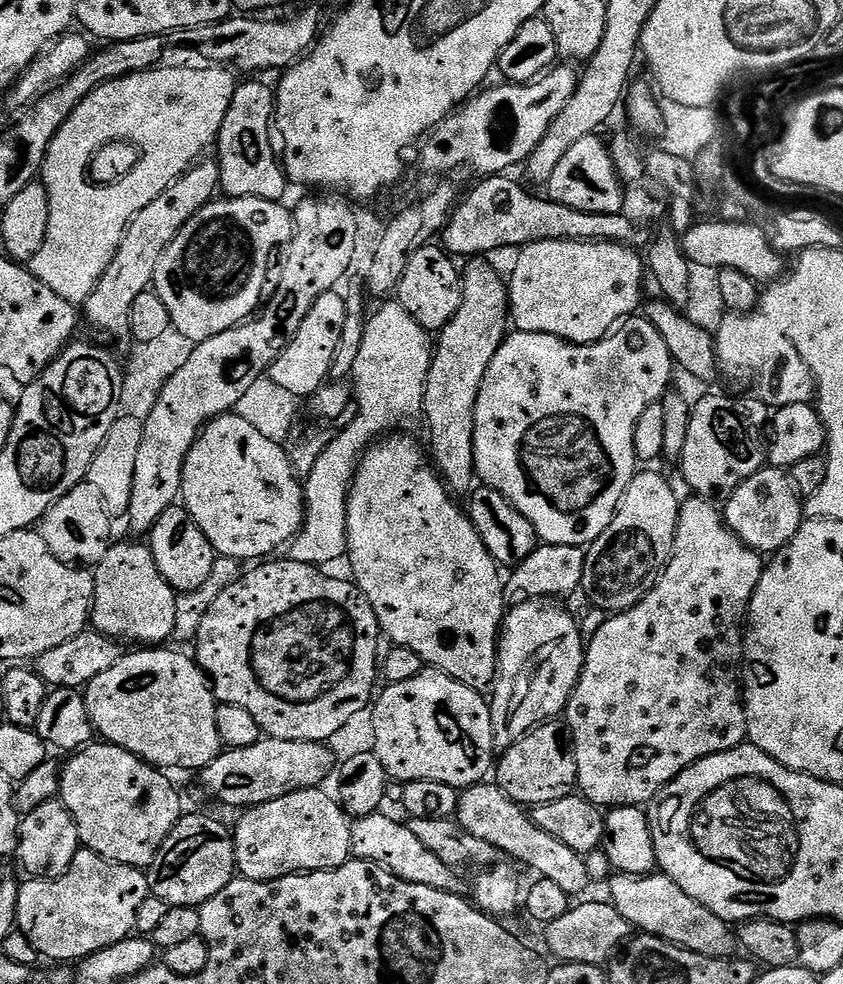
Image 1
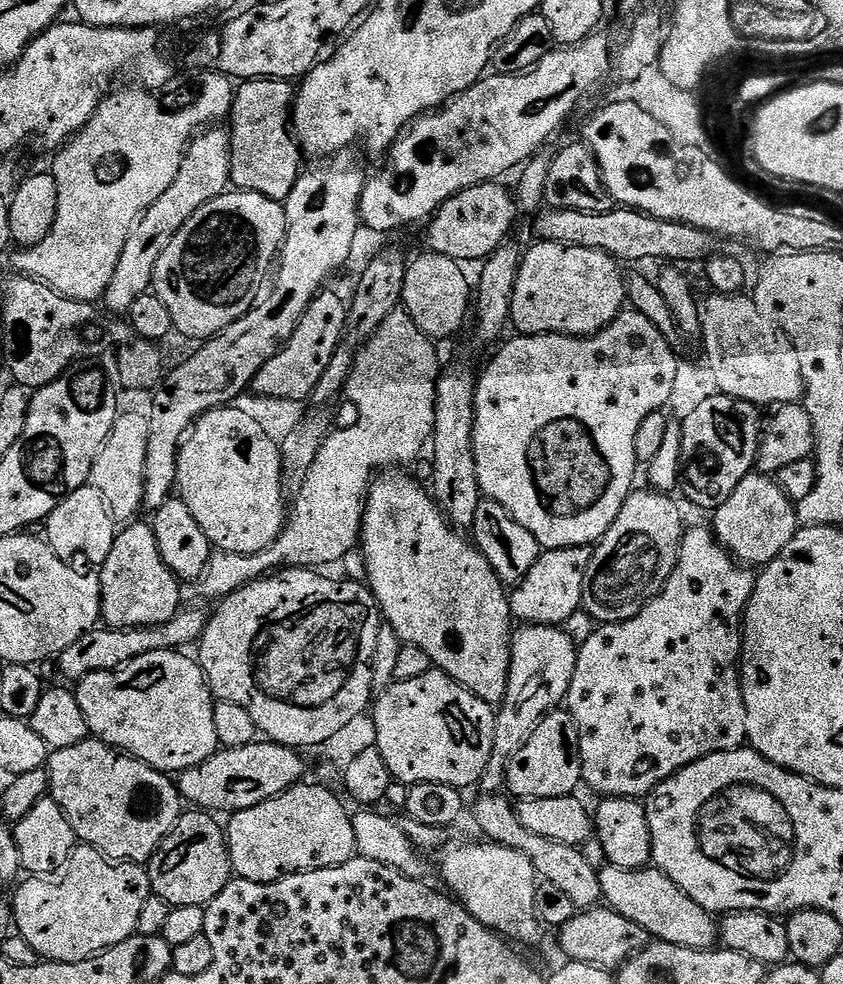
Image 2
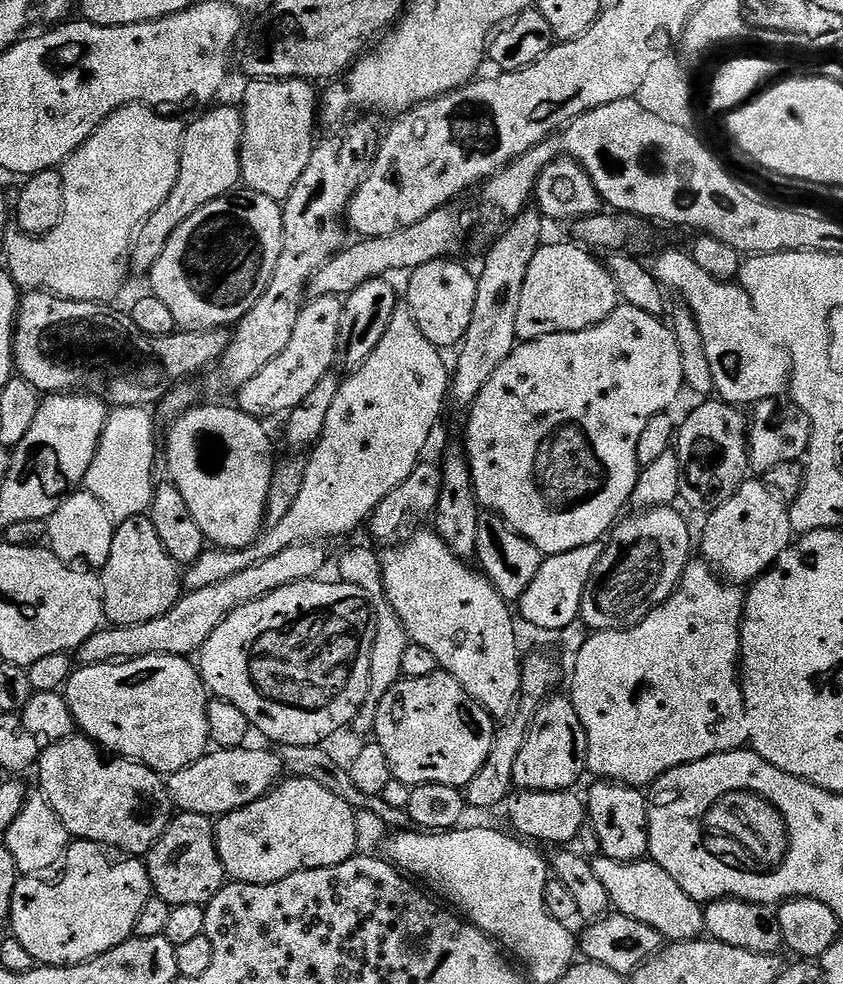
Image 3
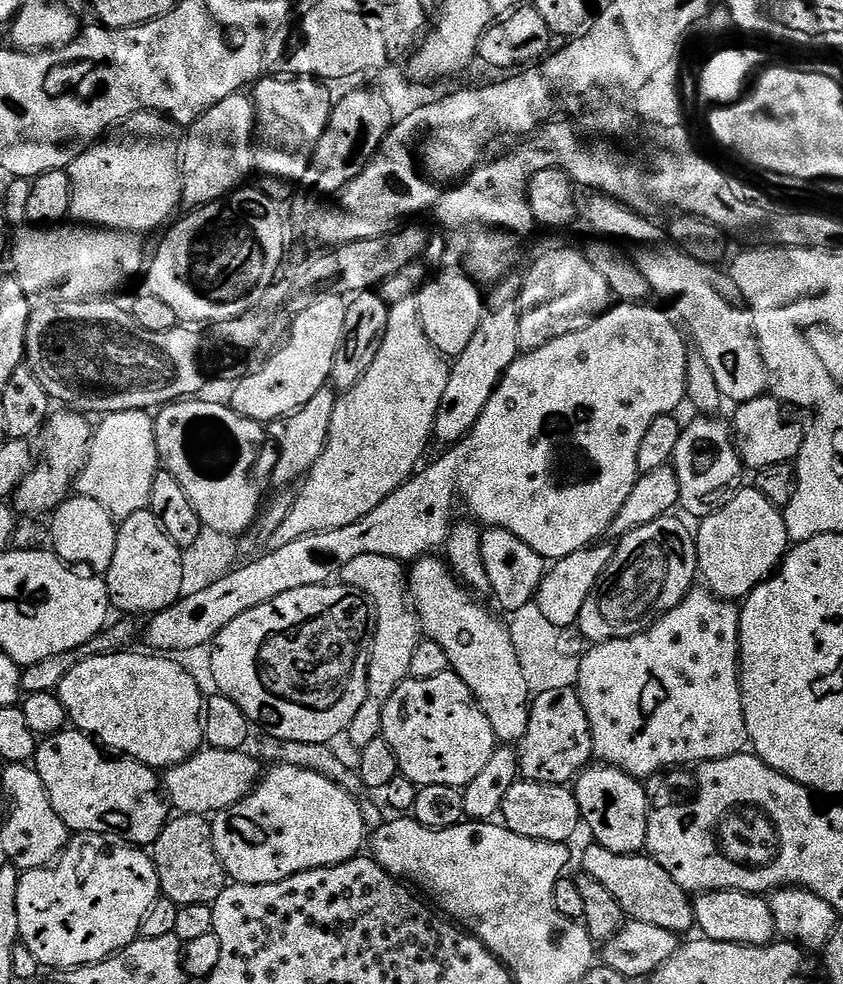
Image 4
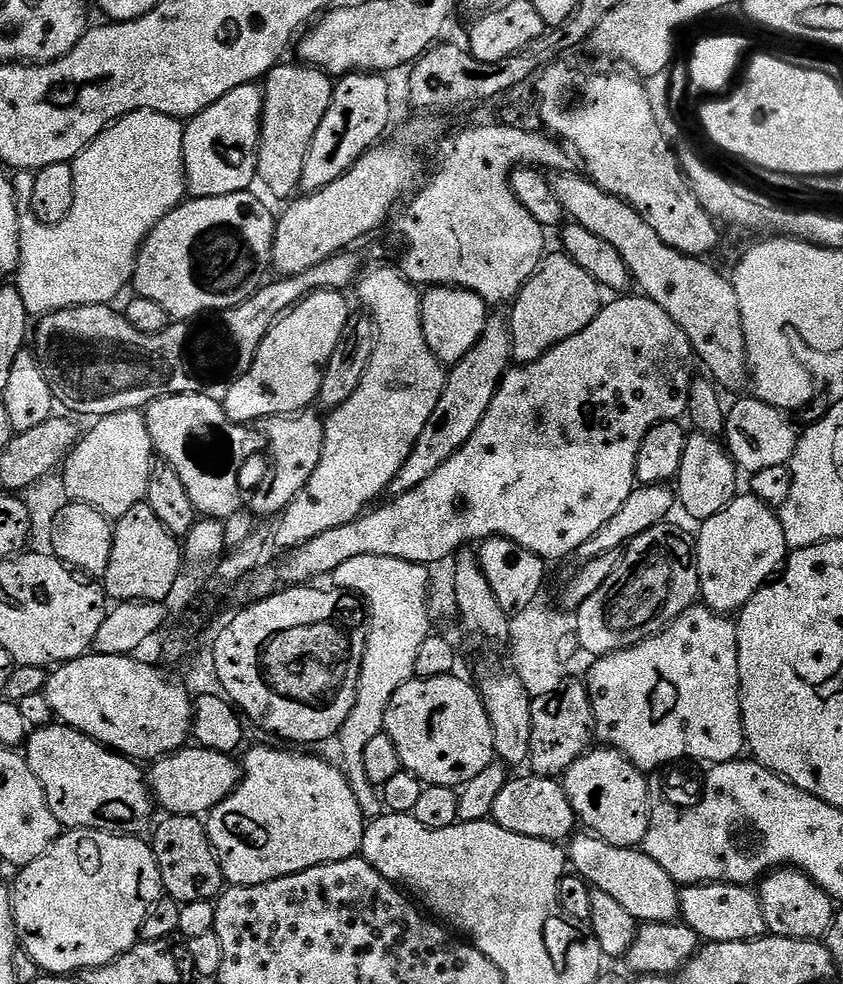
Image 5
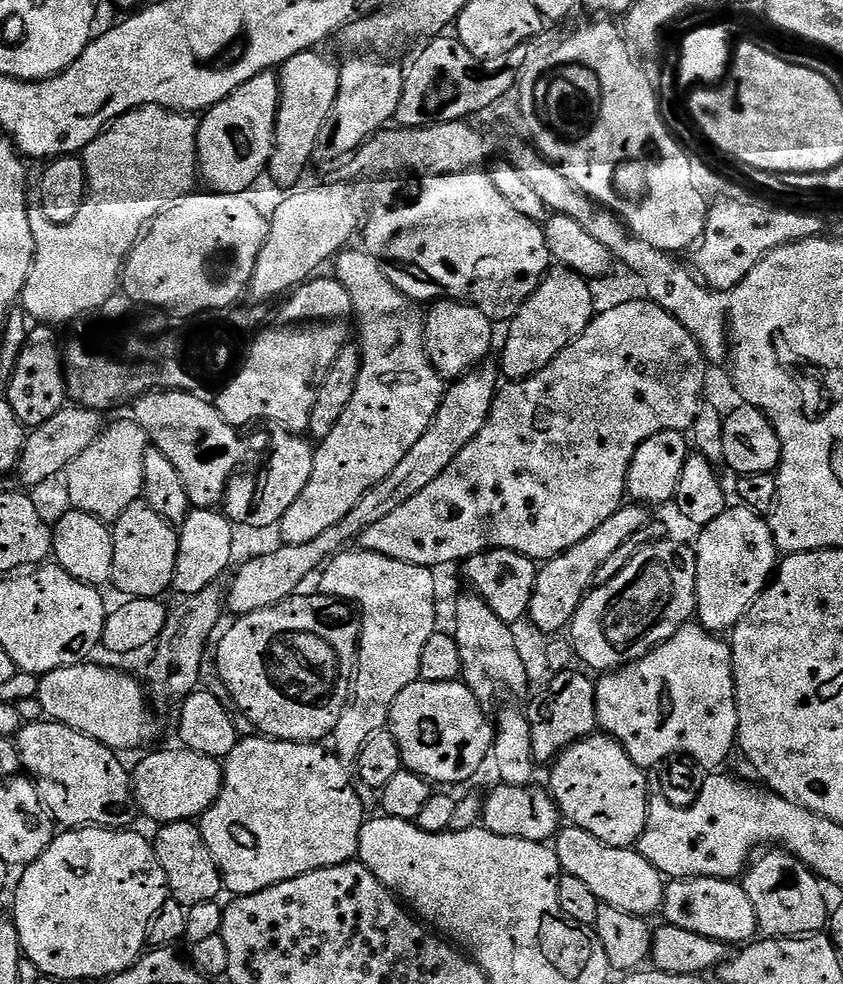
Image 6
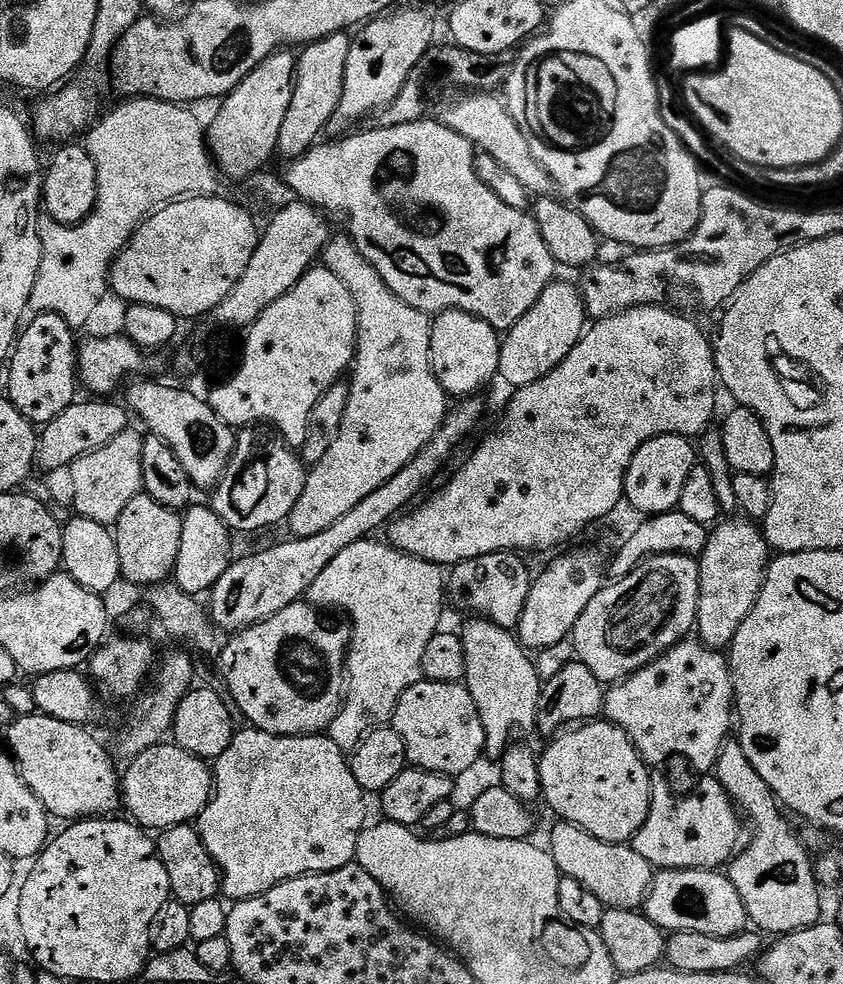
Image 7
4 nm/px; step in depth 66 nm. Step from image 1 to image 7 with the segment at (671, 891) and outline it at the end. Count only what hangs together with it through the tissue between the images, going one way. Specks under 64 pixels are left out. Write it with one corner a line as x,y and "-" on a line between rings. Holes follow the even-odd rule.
556,822
552,828
550,851
561,876
575,878
595,894
605,909
621,908
636,910
644,903
652,889
654,869
642,854
638,854
628,844
611,844
594,838
586,830
567,822

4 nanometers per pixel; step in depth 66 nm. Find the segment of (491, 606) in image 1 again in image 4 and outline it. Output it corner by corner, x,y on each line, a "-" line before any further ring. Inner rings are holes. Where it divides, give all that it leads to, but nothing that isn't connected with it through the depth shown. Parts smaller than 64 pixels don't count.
429,554
415,561
406,576
406,591
423,635
442,646
442,650
446,652
449,669
455,672
458,678
462,678
462,682
466,682
482,714
486,714
497,741
504,746
519,745
524,739
528,725
530,693
514,652
508,625
503,619
500,621
490,609
483,608
480,605
483,603
453,576
447,563
443,559
435,560
436,558
435,555

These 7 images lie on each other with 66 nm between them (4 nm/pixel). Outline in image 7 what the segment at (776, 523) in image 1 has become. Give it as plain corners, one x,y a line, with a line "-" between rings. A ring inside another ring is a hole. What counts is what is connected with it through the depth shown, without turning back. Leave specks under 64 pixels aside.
728,518
711,529
708,544
700,553
698,563
700,565
700,601
696,611
698,639
707,648
724,650
731,645
738,626
742,626
746,614
750,614
762,590
764,576
770,563
770,549
763,531
753,521
747,518

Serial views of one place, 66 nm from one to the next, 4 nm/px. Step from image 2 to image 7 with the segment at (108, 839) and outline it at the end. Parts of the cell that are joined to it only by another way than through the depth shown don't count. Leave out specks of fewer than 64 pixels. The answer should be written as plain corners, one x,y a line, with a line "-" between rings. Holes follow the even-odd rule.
43,714
35,716
16,716
12,723
7,725
8,732
7,747
10,755
16,761
22,778
30,790
42,802
44,809
48,811
49,817
56,816
63,822
79,822
85,818
104,818
122,804
122,780
118,775
118,768
112,765
113,757
109,749
104,748
88,733
87,727
55,720

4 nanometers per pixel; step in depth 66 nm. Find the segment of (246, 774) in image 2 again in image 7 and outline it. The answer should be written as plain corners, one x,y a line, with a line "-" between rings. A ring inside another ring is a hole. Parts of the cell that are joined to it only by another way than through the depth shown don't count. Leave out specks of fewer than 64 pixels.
165,742
163,744
159,744
158,746
154,746
150,750
146,750
142,754
133,756
131,757
129,764
132,765
130,765
129,768
125,770
125,772
123,769
122,772
122,804
125,809
128,807
129,814
127,813
127,815
145,830
153,830
152,828
156,828
155,830
163,830
165,828
173,828
179,824
186,824
195,821
203,814
204,807
208,805
209,800
212,798
214,791
213,769
209,767
205,761
198,759
196,756
191,756
191,754
189,754
186,750
182,750
175,742

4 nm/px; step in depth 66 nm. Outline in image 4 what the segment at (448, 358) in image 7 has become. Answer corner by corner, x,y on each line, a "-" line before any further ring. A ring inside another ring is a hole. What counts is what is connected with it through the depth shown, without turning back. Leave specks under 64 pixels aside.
440,272
433,280
419,285
415,293
418,306
418,318
422,322
422,330
426,330
426,338
435,346
436,351
445,358
455,358
466,350
470,338
478,330
478,322
482,322
485,297
480,296
477,281
473,280
467,272

